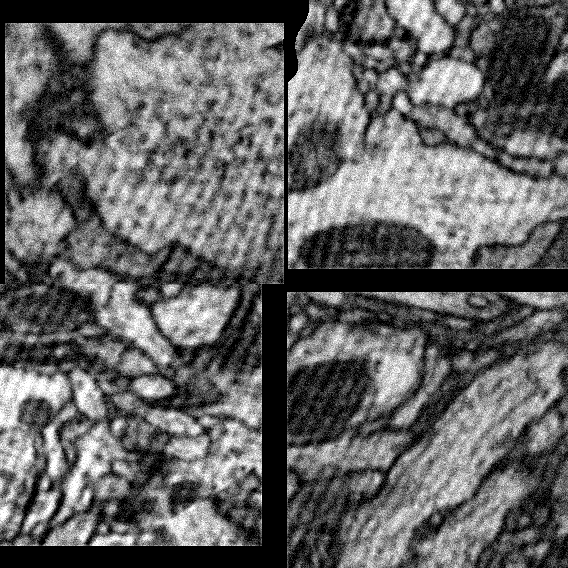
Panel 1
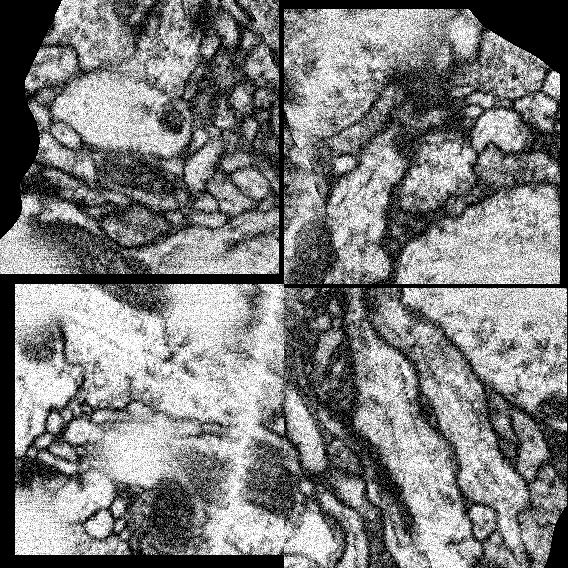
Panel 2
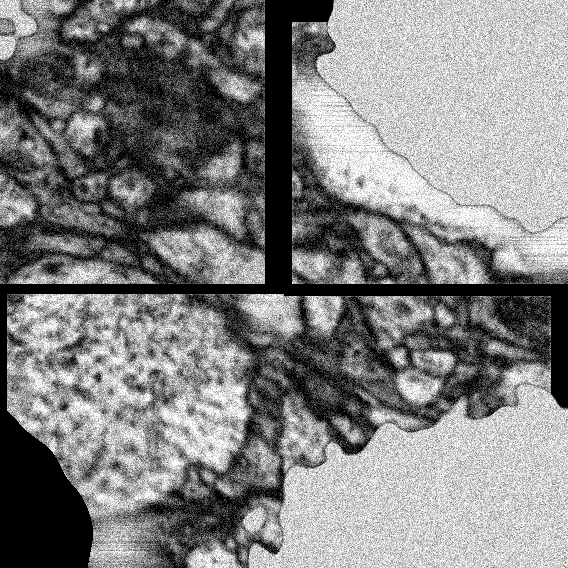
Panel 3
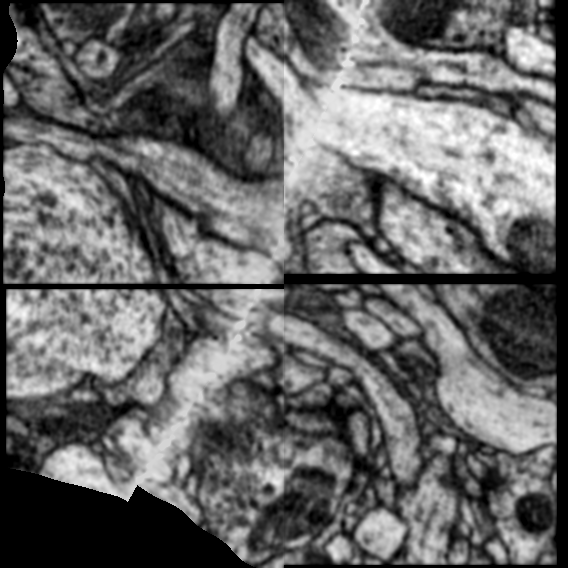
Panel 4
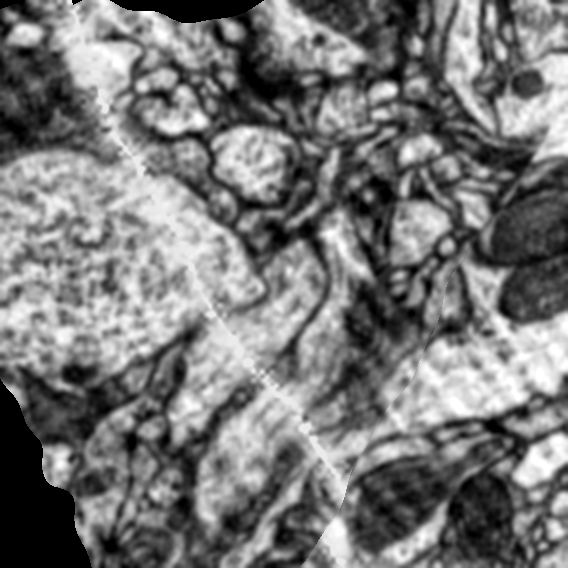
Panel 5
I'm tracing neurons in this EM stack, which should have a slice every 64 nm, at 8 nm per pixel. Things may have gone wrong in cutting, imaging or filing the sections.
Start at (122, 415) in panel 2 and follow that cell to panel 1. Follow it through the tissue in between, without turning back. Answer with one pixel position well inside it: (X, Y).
(400, 103)

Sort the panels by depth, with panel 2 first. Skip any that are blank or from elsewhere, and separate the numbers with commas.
2, 1, 5, 3, 4

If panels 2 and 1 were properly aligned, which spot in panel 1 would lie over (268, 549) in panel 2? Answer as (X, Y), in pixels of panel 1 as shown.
(349, 329)

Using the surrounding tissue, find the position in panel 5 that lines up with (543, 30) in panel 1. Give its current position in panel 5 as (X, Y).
(469, 546)

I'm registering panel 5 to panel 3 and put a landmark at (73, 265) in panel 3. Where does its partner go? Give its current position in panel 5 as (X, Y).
(94, 372)

